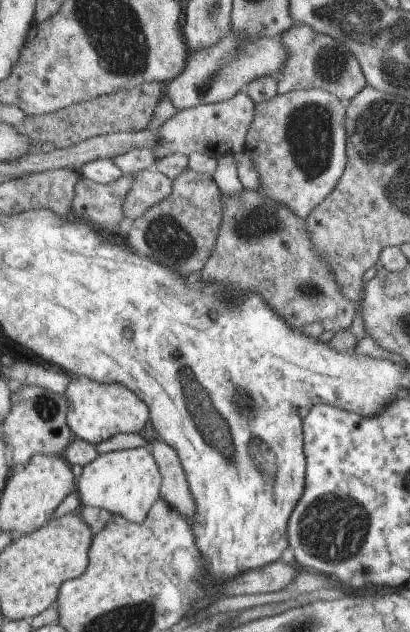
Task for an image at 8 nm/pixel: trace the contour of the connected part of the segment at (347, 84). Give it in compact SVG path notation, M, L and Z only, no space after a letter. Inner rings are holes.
M293 24L291 30L283 32L281 42L283 46L287 44L287 62L283 66L281 78L277 78L277 94L285 94L289 90L319 88L337 98L339 102L347 104L363 86L367 86L359 64L337 40L331 40L329 36L319 36L309 26Z

